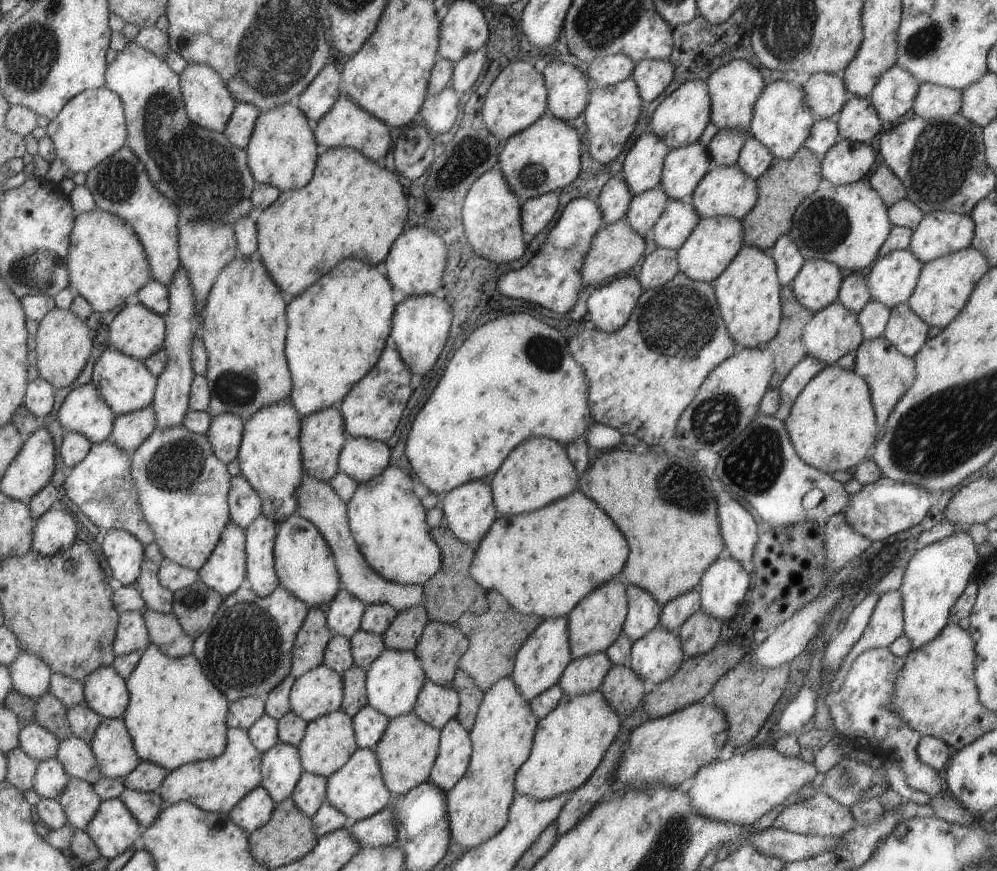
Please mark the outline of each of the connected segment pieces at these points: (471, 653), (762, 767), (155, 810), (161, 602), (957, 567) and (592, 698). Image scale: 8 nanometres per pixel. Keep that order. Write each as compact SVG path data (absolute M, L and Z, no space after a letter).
M495 589L486 591L487 610L483 614L466 612L455 625L468 640L467 651L459 658L457 668L469 676L482 693L495 682L511 675L517 650L544 619L535 615L524 615L511 608Z
M773 747L751 748L729 760L701 766L684 785L684 793L695 814L715 822L745 826L753 824L803 786L810 786L816 774L814 764L804 762L798 756L783 756Z
M130 789L121 790L118 797L127 810L131 812L131 816L137 820L141 827L151 826L151 822L155 822L155 818L159 816L159 810L164 805L159 796L154 793L141 793Z
M144 558L140 564L139 576L133 585L139 591L147 610L158 613L172 612L173 592L161 586L157 563Z
M966 528L939 542L933 542L909 558L905 566L901 587L903 634L913 650L931 642L947 625L951 606L967 587L967 582L977 570L979 555Z
M599 690L567 696L547 716L539 719L526 762L514 777L514 792L533 800L549 800L582 786L603 759L605 750L621 733L618 714L604 701Z

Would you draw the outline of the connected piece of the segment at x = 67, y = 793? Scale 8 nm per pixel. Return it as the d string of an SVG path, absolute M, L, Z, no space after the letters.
M72 777L56 801L67 818L67 824L81 831L84 831L102 802L94 794L93 785Z

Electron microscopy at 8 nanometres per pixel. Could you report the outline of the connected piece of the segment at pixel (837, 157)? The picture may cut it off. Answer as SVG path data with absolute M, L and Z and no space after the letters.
M839 139L820 157L822 177L835 186L857 182L871 170L875 154L869 144Z

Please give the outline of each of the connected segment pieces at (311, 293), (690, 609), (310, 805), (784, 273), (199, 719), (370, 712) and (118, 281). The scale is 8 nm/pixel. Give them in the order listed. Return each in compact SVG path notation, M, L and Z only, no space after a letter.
M345 258L345 260L341 260L335 268L331 268L327 274L323 274L315 284L311 284L307 290L303 290L301 294L297 294L293 300L287 300L287 310L285 310L287 316L287 332L284 354L292 380L289 400L301 416L323 410L327 407L336 406L337 403L341 402L345 394L349 392L353 384L360 378L363 378L363 375L367 374L367 371L371 370L371 367L377 362L379 354L381 354L381 351L386 346L385 338L390 335L391 319L394 306L396 305L395 302L393 302L393 289L387 277L383 276L383 274L379 274L375 266L371 266L371 264L367 264L367 262L359 262L359 260L355 260L355 258Z
M697 588L678 594L668 600L660 610L659 625L669 632L677 632L686 618L695 611L701 610L699 591Z
M303 772L289 799L301 814L311 818L325 802L325 788L326 778Z
M788 234L778 236L768 253L776 264L776 275L780 286L791 282L804 263L803 255Z
M149 644L141 651L141 657L137 662L129 678L125 680L129 703L121 716L124 726L131 738L131 744L140 761L147 761L167 772L175 770L179 766L197 761L218 758L225 751L228 701L203 675L199 662L187 654L182 658L169 658L161 654L155 646Z
M368 705L361 708L351 720L357 749L374 749L388 722L383 714Z
M98 208L74 217L65 266L69 288L85 298L95 312L119 308L129 294L135 294L152 279L143 246L132 228L121 218Z

